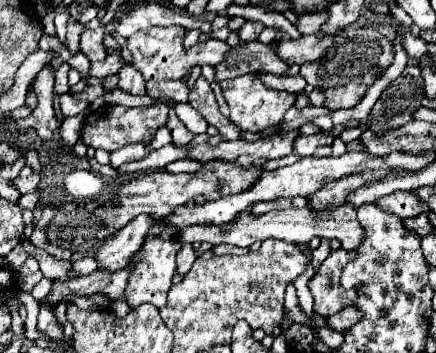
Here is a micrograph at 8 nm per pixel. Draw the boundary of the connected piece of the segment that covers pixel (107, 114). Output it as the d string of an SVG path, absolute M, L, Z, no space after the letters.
M153 104L153 106L137 106L137 108L127 108L127 106L101 106L99 110L91 112L85 116L83 128L81 128L81 142L87 148L103 148L103 150L117 150L125 144L131 142L145 142L149 144L157 132L159 126L167 122L167 104Z

